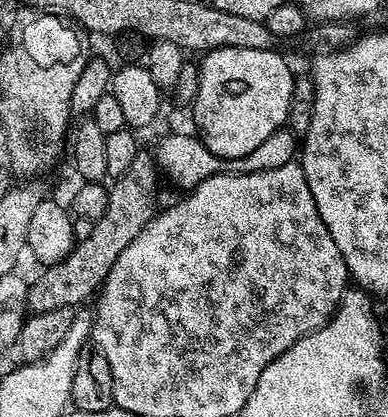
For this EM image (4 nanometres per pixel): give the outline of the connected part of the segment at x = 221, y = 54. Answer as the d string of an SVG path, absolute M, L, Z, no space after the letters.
M221 47L220 49L210 49L207 53L202 54L199 66L199 86L193 102L195 108L195 125L197 128L197 136L203 141L205 147L209 149L215 156L223 157L225 160L239 159L248 155L251 151L256 150L265 139L272 135L278 129L284 128L287 124L287 116L289 115L289 103L293 99L293 83L296 74L291 73L291 65L285 58L275 49L250 49L249 47Z

